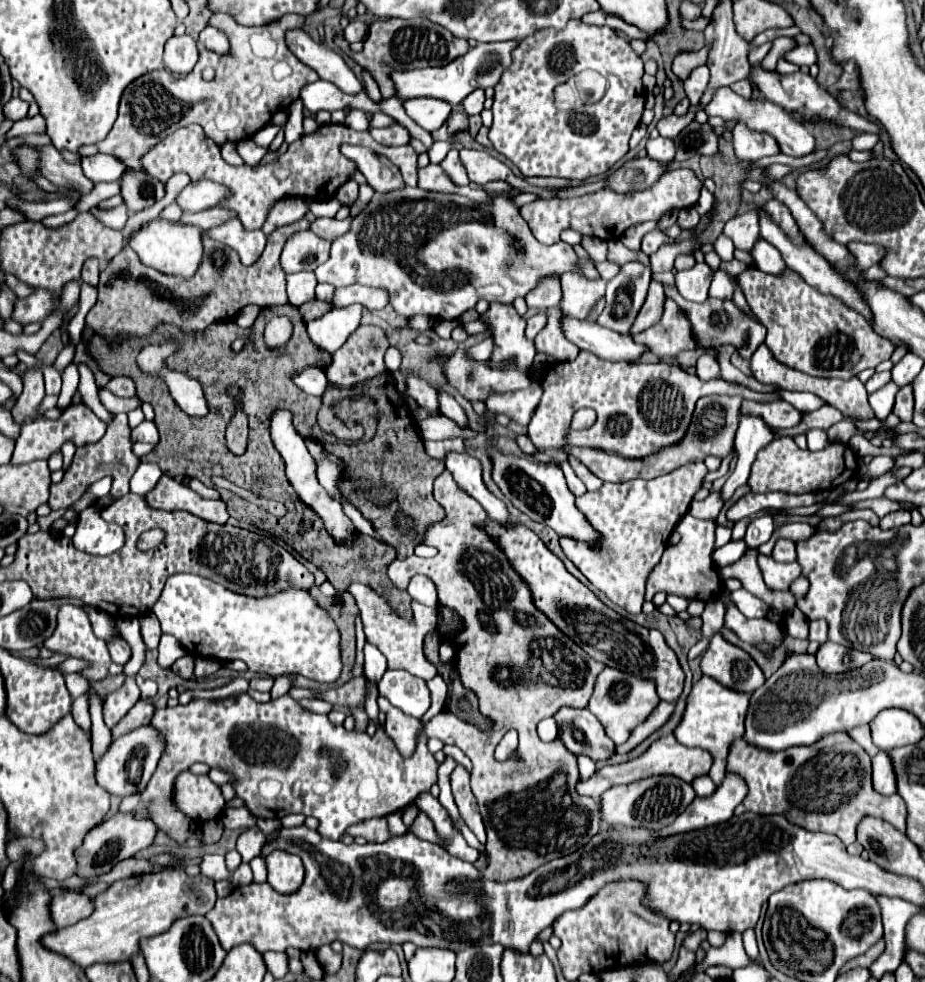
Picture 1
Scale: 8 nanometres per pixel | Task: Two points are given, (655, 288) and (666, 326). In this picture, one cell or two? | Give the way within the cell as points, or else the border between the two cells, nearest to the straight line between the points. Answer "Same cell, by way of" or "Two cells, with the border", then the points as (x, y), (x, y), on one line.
Two cells, with the border (632, 336), (641, 333), (645, 329), (649, 329), (649, 327), (652, 327), (659, 321), (660, 316), (663, 314), (664, 298), (666, 296)

